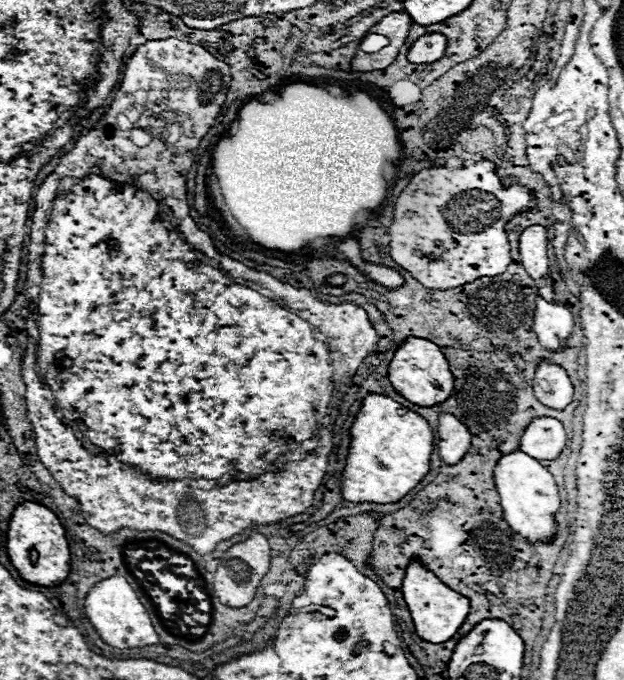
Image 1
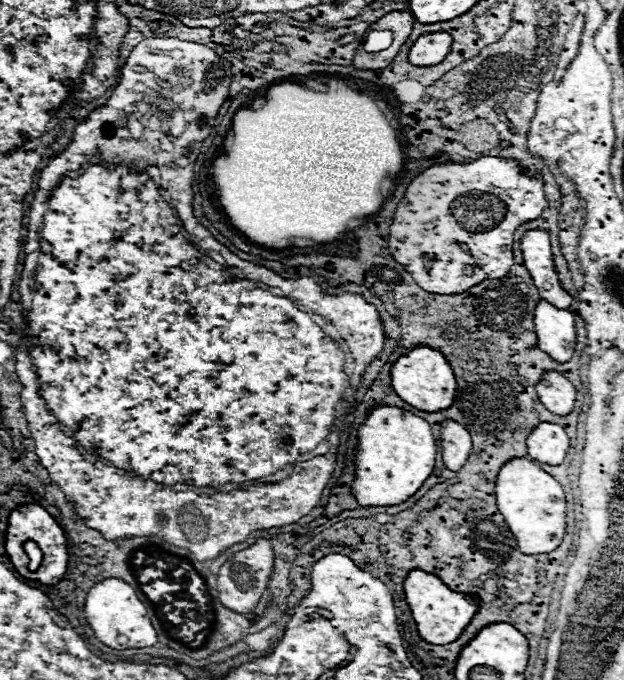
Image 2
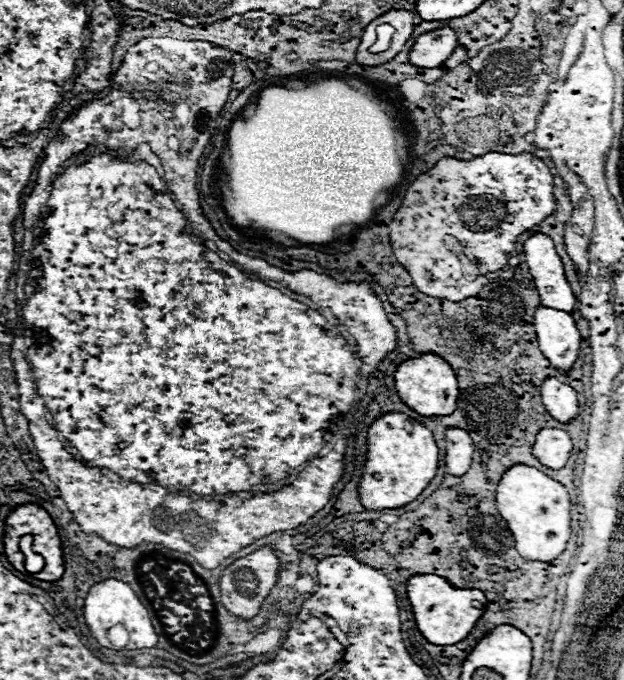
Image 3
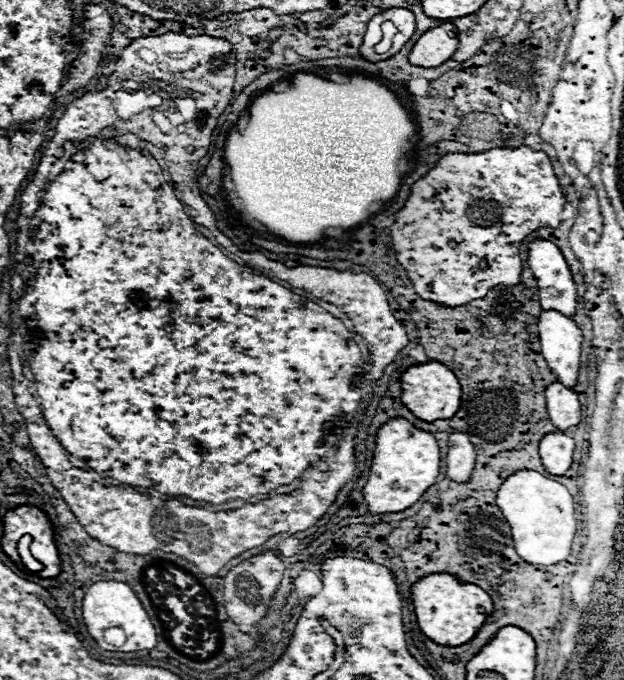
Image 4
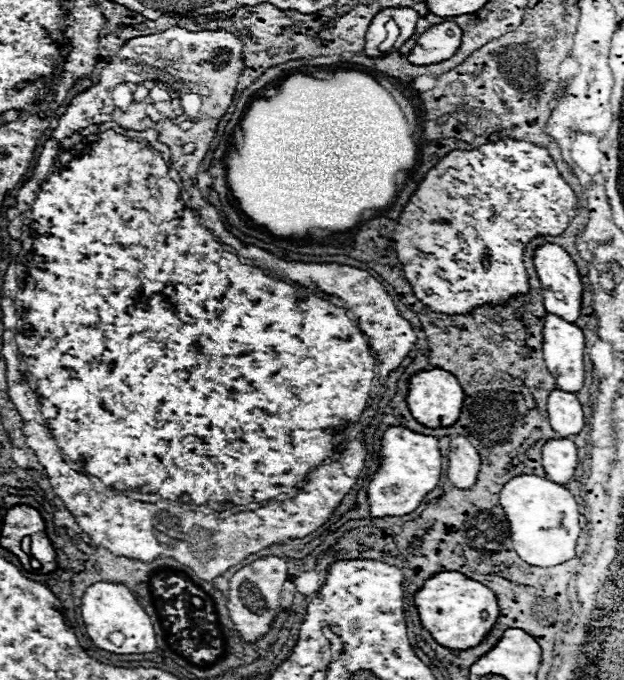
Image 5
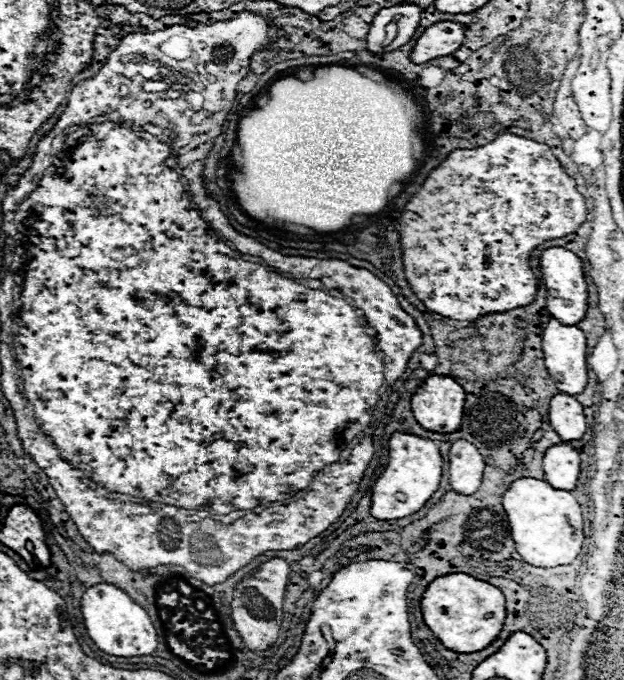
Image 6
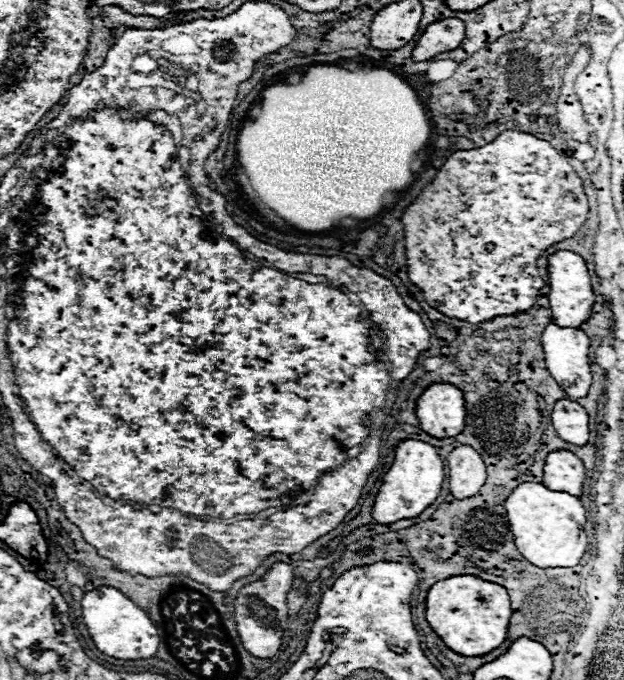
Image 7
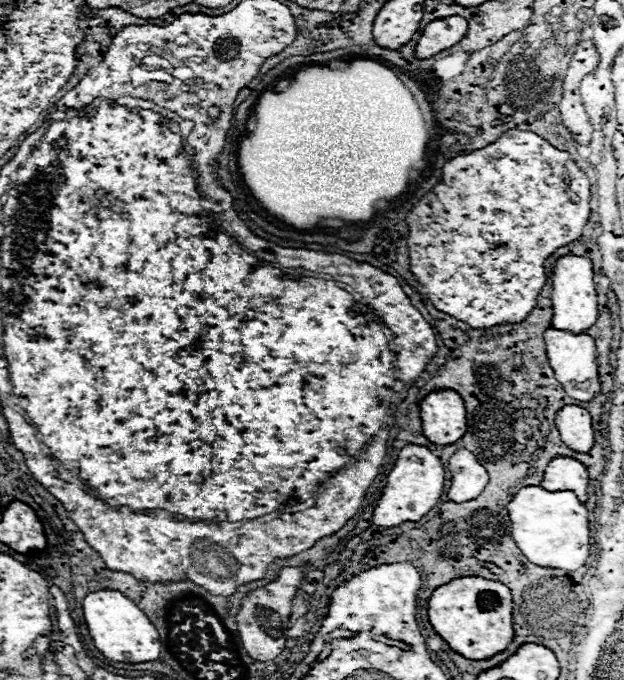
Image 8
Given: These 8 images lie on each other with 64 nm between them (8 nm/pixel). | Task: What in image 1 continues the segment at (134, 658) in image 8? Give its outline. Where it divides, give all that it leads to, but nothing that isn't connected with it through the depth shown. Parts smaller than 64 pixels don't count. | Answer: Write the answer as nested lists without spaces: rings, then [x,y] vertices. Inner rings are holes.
[[[112,576],[94,584],[86,596],[84,608],[96,632],[102,636],[104,642],[108,642],[114,648],[136,648],[160,642],[146,608],[140,604],[132,586],[120,576]]]

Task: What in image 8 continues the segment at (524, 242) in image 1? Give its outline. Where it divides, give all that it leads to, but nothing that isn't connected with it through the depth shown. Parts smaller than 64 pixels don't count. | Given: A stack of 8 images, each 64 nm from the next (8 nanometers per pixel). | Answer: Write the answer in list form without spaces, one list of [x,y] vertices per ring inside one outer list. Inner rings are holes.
[[[560,256],[556,260],[556,266],[552,270],[552,308],[554,318],[552,326],[558,330],[570,330],[574,334],[584,332],[590,328],[598,318],[598,300],[596,300],[596,288],[594,288],[594,274],[592,274],[592,262],[584,256]]]

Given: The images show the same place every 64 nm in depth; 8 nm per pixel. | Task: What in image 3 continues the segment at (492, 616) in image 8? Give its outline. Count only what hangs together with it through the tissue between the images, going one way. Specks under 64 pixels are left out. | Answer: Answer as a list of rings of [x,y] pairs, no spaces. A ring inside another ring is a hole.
[[[416,574],[406,584],[408,600],[416,618],[420,634],[436,646],[450,646],[468,636],[478,618],[484,614],[486,596],[480,590],[458,590],[450,582],[436,574]]]

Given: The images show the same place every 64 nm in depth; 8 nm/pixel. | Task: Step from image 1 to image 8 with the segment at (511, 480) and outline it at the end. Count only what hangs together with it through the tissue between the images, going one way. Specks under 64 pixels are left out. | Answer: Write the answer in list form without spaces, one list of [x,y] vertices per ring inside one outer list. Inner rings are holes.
[[[524,486],[514,494],[506,510],[516,546],[536,566],[578,570],[586,564],[590,546],[588,510],[572,492],[548,492],[542,486]]]

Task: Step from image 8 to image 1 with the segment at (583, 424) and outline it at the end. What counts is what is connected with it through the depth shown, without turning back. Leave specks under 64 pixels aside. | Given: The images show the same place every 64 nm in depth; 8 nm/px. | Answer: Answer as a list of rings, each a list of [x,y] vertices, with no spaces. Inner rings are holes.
[[[544,358],[536,366],[532,390],[538,402],[542,402],[548,408],[556,408],[556,410],[566,408],[574,396],[574,386],[566,370]]]

